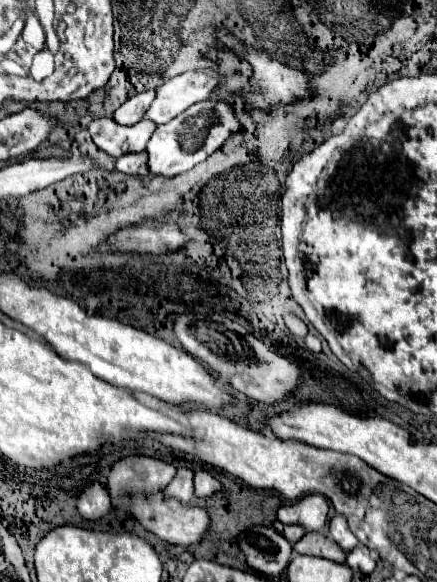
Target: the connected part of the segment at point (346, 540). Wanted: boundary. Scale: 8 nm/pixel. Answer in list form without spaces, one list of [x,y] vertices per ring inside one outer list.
[[[335,515],[333,519],[331,519],[331,523],[329,523],[329,537],[343,549],[343,551],[351,551],[351,549],[355,549],[357,547],[357,537],[351,533],[351,529],[349,529],[349,525],[347,525],[347,519],[345,517],[339,517],[339,515]]]

